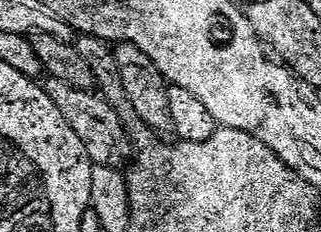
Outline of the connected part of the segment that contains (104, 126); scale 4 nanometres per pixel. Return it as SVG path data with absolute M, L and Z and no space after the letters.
M47 78L45 89L49 100L53 100L61 116L65 116L69 128L73 128L81 144L85 144L87 155L90 156L95 166L119 168L122 167L123 161L126 163L132 157L133 151L127 136L127 129L123 127L123 122L119 119L114 105L106 98L90 90L78 90L69 84L61 84L61 80L56 78Z

